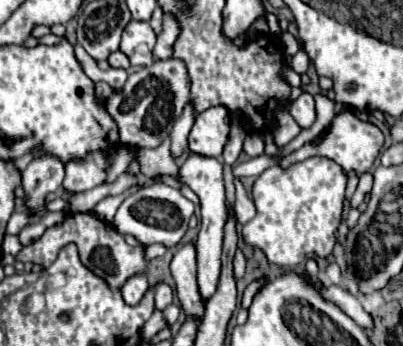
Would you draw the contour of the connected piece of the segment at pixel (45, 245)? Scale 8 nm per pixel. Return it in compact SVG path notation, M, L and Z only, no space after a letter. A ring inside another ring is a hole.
M68 213L60 225L54 225L52 229L46 229L44 235L38 241L22 247L22 251L16 255L16 261L38 263L42 267L50 267L54 263L58 251L68 243L76 243L78 251L80 251L80 261L88 269L92 269L96 275L100 275L114 289L120 289L130 275L140 273L146 267L142 245L130 247L124 241L124 237L110 223L100 221L92 213Z

